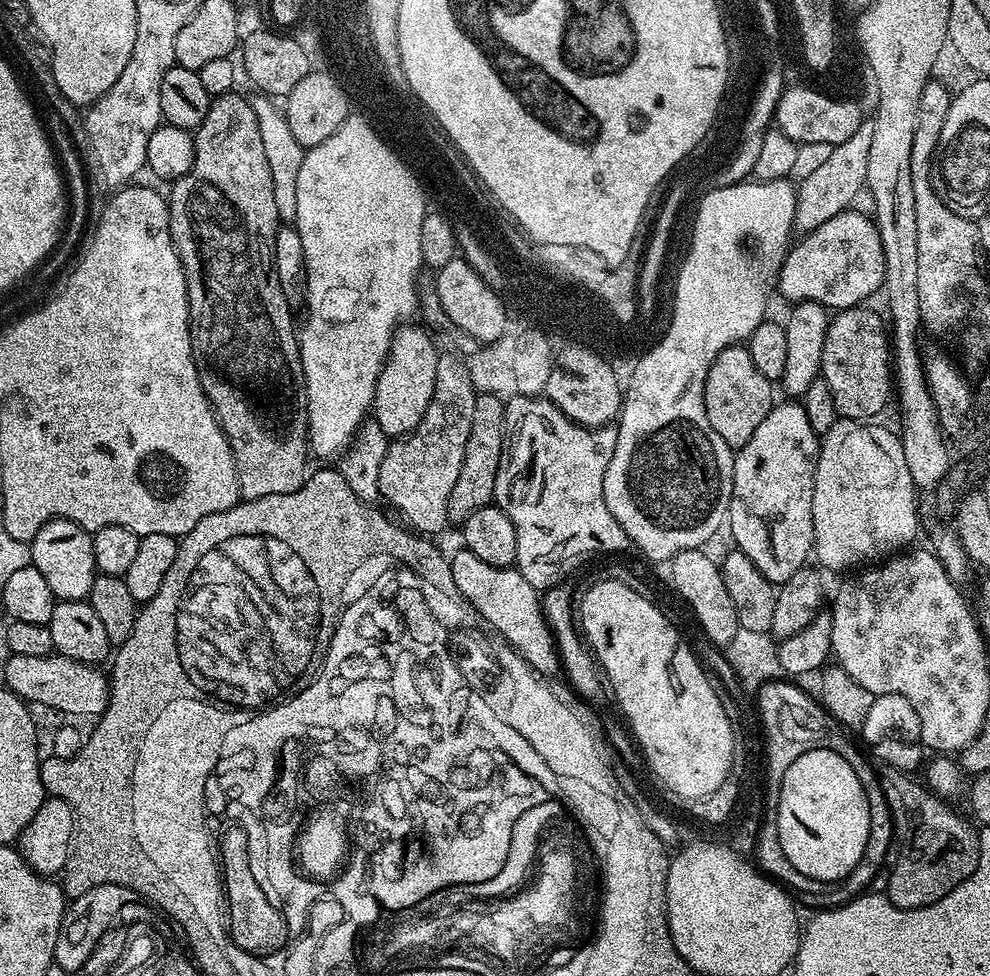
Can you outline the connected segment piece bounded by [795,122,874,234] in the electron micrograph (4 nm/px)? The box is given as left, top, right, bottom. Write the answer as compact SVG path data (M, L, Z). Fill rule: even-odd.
M861 122L858 130L846 138L846 142L835 145L829 160L814 170L810 178L799 181L796 194L796 223L801 233L807 234L813 228L822 226L822 222L830 222L834 214L847 212L853 207L852 199L866 188L866 158L870 158L870 142L874 138L874 126L871 122Z

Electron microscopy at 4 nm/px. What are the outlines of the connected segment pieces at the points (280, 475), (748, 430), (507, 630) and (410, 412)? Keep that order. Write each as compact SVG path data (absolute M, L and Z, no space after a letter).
M230 91L213 99L206 118L194 132L194 166L171 185L172 193L169 191L166 199L170 234L184 267L192 357L200 385L230 442L241 497L257 500L270 494L290 494L304 486L306 471L303 468L310 461L308 395L300 365L298 332L294 324L292 328L293 309L278 282L272 253L281 219L278 206L274 206L270 162L266 162L251 99L243 100L236 95L235 91Z
M730 344L720 351L718 358L714 358L704 383L706 418L710 418L710 426L718 430L718 438L722 438L722 442L726 442L729 448L738 450L746 446L754 430L762 426L762 418L766 418L766 414L774 406L772 388L773 381L762 378L747 347Z
M461 547L460 552L451 553L452 573L458 590L486 618L488 628L496 631L510 647L516 648L523 663L529 664L533 672L541 678L552 678L561 671L561 655L557 649L557 640L548 621L541 611L541 593L526 578L522 578L520 569L499 568L490 566L490 562L482 562L478 554L469 548Z
M409 322L396 329L372 399L374 422L389 438L403 438L412 432L418 422L422 422L422 414L426 414L426 406L430 406L434 398L434 378L438 374L441 353L436 352L435 342L414 325Z

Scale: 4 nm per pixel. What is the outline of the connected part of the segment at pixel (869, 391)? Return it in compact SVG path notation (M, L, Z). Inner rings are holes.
M868 306L839 309L829 319L826 342L822 346L820 376L834 394L837 417L871 421L888 404L894 392L894 372L890 367L890 332Z

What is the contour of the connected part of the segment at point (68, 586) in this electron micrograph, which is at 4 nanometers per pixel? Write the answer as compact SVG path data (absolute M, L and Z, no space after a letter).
M53 518L40 527L38 534L34 534L34 538L30 541L30 551L31 564L42 573L42 578L46 578L57 601L87 600L90 586L98 574L94 562L92 533L81 524Z

